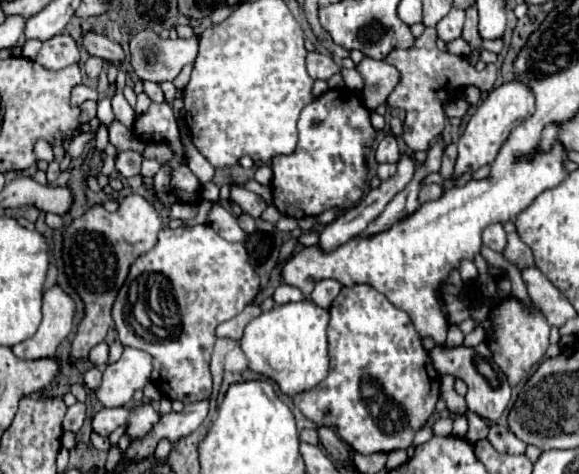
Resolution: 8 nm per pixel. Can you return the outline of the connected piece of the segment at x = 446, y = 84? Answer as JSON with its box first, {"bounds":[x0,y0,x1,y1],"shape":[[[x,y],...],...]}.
{"bounds":[384,27,498,151],"shape":[[[428,27],[420,39],[416,39],[412,49],[392,49],[388,57],[384,59],[392,63],[402,79],[396,85],[396,89],[388,97],[388,105],[392,109],[404,109],[406,119],[404,119],[404,141],[412,151],[428,149],[430,143],[442,133],[444,123],[446,123],[446,113],[444,113],[444,103],[450,99],[450,95],[456,95],[458,89],[464,87],[478,87],[480,91],[490,91],[496,83],[498,69],[494,63],[486,65],[484,71],[476,71],[464,57],[458,55],[448,55],[436,47],[436,31]]]}

